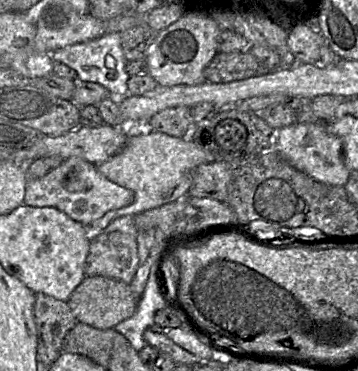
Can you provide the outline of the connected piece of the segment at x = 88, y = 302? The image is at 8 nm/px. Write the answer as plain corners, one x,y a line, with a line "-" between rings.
104,276
85,277
67,301
78,322
97,329
112,329
130,318
136,311
140,298
129,284

